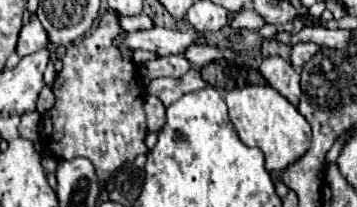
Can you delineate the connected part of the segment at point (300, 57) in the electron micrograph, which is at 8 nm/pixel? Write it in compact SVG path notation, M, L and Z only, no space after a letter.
M313 42L293 44L293 46L291 46L291 56L289 56L291 66L293 66L293 68L301 68L317 50L319 50L319 46L313 44Z

